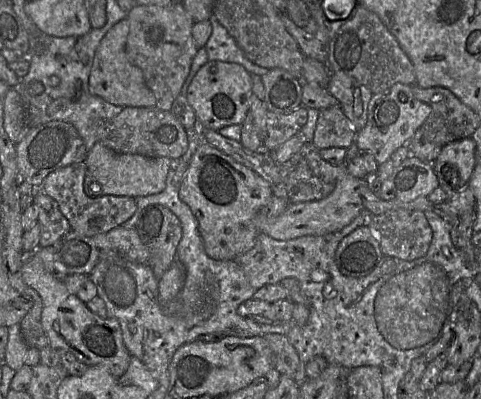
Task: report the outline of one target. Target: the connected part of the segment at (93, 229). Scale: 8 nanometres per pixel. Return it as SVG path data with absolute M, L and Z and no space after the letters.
M85 161L76 162L51 172L42 184L42 191L58 203L61 213L69 221L71 230L91 237L122 226L135 214L137 205L134 198L112 195L88 197L84 191L85 175Z

